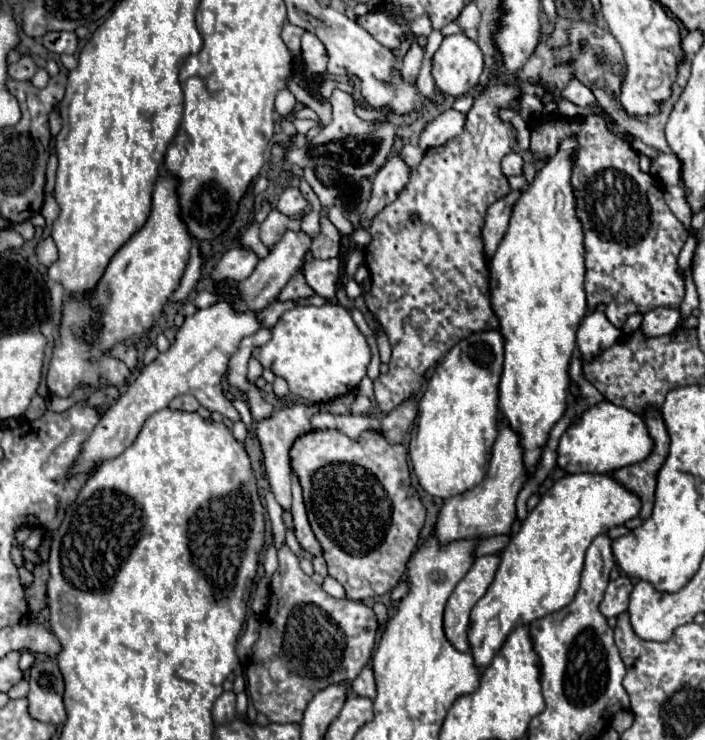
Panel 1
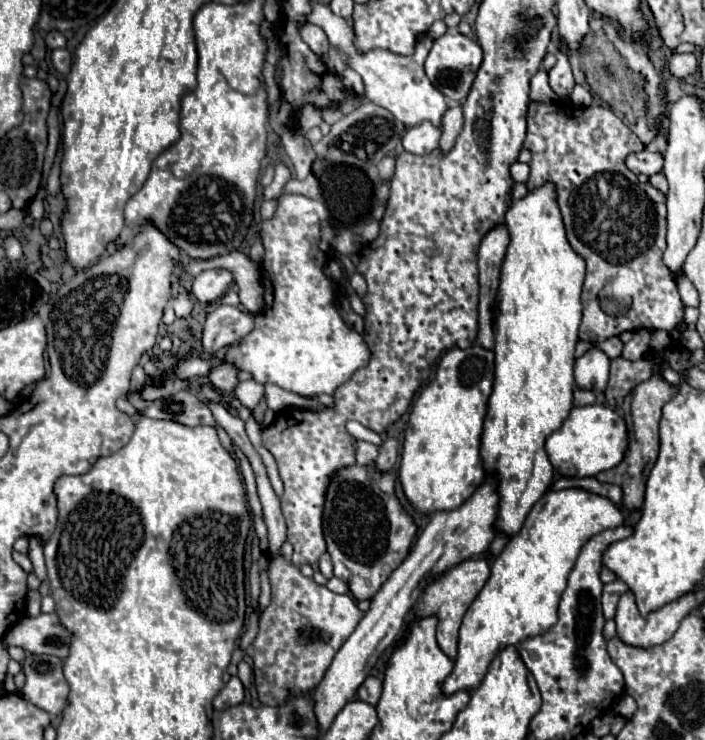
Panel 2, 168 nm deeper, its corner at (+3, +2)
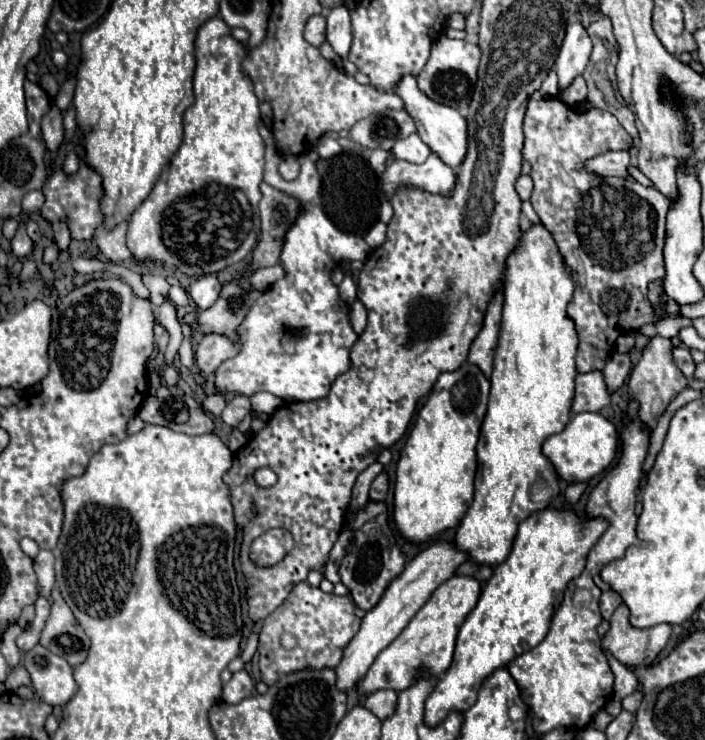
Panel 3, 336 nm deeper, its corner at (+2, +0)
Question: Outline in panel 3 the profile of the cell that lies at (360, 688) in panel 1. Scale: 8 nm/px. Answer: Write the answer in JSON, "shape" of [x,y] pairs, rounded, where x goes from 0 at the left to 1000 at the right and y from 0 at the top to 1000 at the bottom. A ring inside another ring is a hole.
{"shape":[[[532,932],[532,935],[526,935],[521,941],[518,957],[526,959],[538,973],[546,973],[546,970],[552,970],[557,965],[560,946],[563,946],[560,932]]]}

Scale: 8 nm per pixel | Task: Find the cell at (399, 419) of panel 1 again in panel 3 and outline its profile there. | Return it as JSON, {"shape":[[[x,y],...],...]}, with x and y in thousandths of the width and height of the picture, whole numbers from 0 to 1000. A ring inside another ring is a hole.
{"shape":[[[543,635],[543,638],[535,641],[535,646],[529,649],[523,673],[526,673],[526,676],[543,676],[546,668],[549,668],[549,659],[552,659],[552,643],[549,643],[549,638]]]}

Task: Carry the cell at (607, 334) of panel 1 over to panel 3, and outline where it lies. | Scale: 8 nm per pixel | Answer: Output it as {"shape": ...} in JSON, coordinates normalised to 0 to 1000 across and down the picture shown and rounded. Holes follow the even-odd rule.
{"shape":[[[838,500],[830,505],[818,505],[816,511],[816,541],[810,557],[847,557],[861,549],[867,532],[855,514],[852,500]]]}

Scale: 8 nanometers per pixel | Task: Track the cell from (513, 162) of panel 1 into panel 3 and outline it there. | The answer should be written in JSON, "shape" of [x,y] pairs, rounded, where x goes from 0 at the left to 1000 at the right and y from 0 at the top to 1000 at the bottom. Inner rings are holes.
{"shape":[[[739,235],[739,238],[733,241],[733,249],[730,249],[730,254],[733,254],[733,259],[736,259],[739,270],[750,270],[750,265],[753,265],[753,257],[756,257],[756,243],[753,243],[753,238],[745,238],[745,235]]]}

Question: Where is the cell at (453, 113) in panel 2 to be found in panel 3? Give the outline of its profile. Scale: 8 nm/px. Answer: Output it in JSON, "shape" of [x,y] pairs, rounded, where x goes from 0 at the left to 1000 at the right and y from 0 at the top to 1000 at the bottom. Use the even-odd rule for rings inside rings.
{"shape":[[[611,208],[600,222],[586,222],[586,219],[560,214],[543,235],[546,265],[555,268],[555,262],[572,249],[637,265],[645,249],[645,230],[634,224],[620,208]]]}

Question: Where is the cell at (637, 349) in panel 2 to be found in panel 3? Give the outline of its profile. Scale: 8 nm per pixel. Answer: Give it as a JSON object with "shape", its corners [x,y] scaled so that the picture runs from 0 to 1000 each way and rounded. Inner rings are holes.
{"shape":[[[870,476],[861,484],[861,492],[855,497],[855,508],[858,508],[858,519],[864,524],[864,530],[872,530],[892,508],[898,492],[892,478],[881,478],[881,476]]]}

